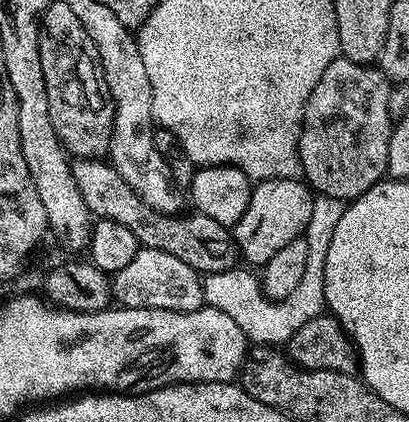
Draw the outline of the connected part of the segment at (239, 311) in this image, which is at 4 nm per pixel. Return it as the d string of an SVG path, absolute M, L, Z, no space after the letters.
M316 195L312 199L310 223L306 230L310 251L306 254L306 272L302 274L302 283L286 295L286 299L271 301L266 296L258 296L258 277L251 268L237 267L226 271L214 271L203 274L204 304L209 309L222 311L222 315L230 315L238 327L256 347L284 347L294 335L310 319L321 316L325 312L324 304L324 272L326 271L326 251L330 251L330 239L334 239L334 231L342 219L346 202L334 199L330 195Z

